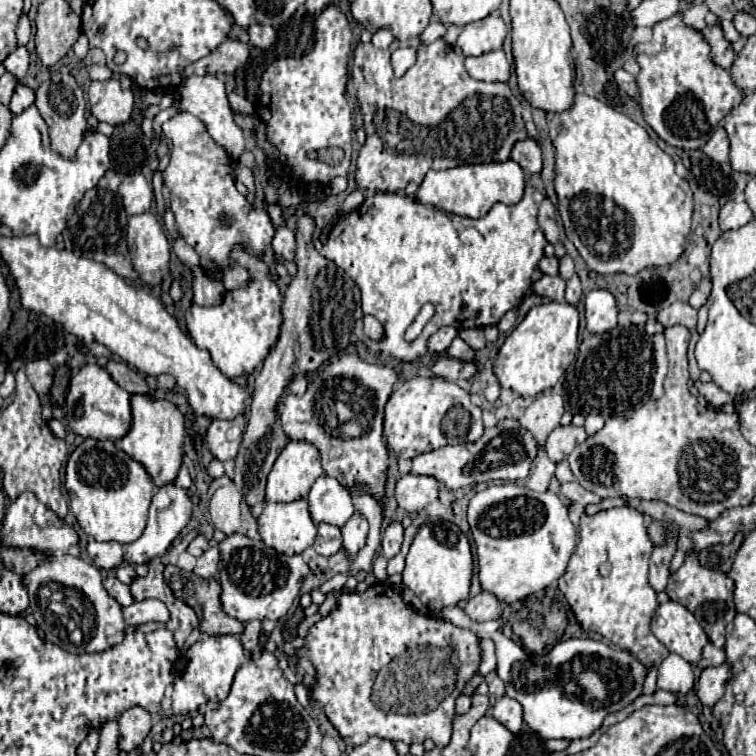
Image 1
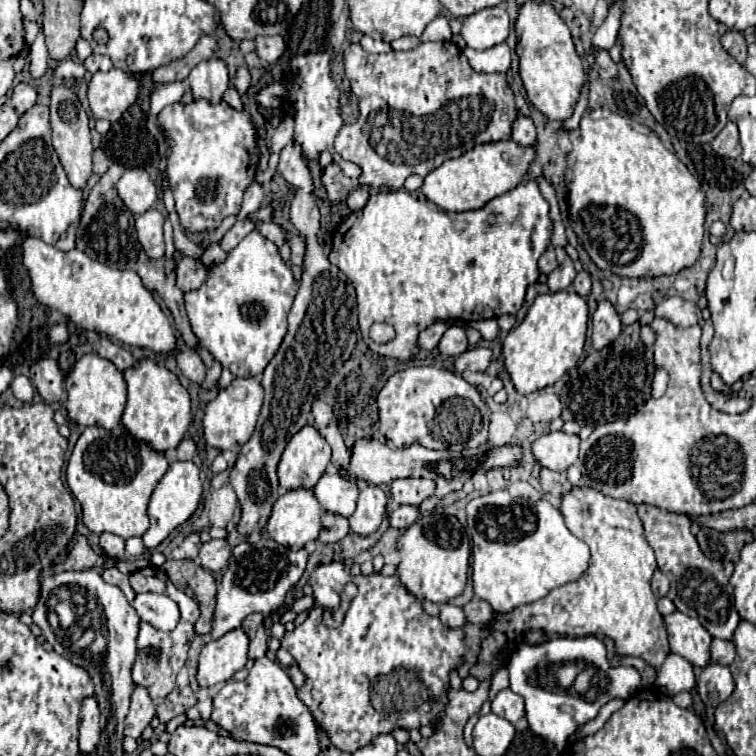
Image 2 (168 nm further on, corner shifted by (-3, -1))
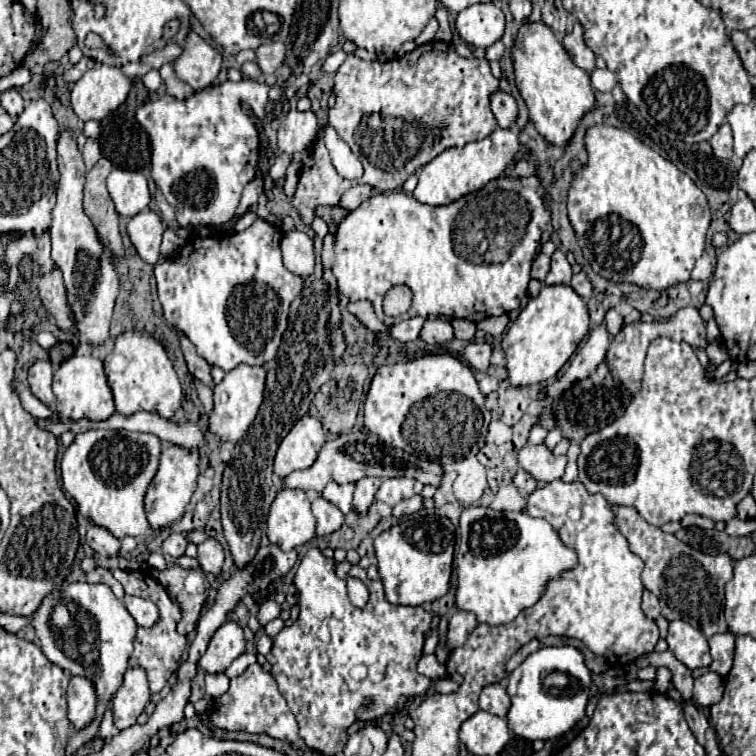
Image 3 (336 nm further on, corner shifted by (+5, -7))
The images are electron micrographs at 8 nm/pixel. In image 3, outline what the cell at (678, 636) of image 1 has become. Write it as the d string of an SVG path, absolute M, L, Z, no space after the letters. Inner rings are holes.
M683 620L669 622L669 632L665 640L669 644L669 650L675 654L675 658L681 664L685 664L689 670L707 668L711 664L707 638L691 624Z

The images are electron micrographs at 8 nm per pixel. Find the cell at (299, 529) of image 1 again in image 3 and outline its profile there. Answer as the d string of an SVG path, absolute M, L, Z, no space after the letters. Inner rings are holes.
M283 488L271 504L267 516L267 538L281 550L293 550L315 536L311 502L303 490Z

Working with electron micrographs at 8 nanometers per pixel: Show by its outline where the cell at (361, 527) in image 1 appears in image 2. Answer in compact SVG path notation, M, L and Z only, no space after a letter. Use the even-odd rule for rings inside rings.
M373 484L363 486L363 490L359 492L357 510L353 512L353 516L349 516L351 530L359 536L367 536L375 532L381 526L385 506L387 506L387 496L381 486L373 486Z

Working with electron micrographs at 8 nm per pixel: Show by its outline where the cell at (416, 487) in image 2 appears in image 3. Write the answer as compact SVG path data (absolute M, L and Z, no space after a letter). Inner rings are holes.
M387 478L387 480L381 482L381 486L379 486L377 494L375 494L375 500L385 502L389 506L395 506L395 504L399 504L399 500L421 494L421 490L423 490L423 484L419 484L417 480L411 480L411 478Z

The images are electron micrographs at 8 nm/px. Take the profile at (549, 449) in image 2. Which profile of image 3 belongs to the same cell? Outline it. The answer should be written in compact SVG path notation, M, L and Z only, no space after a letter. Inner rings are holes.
M527 444L519 450L519 466L541 482L559 480L565 472L567 456L555 456L545 444Z

